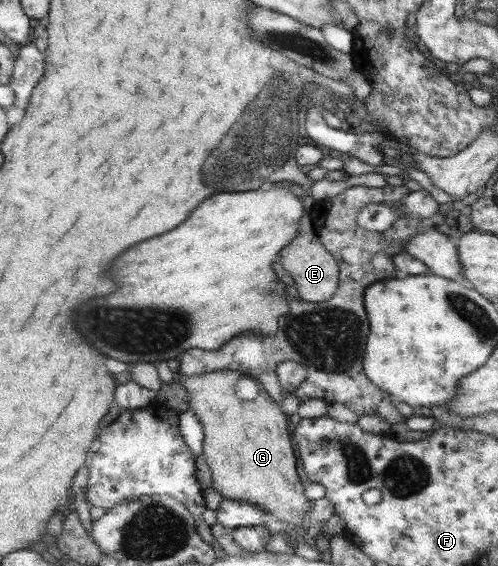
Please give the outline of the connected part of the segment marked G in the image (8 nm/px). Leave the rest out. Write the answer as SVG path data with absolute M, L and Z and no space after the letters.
M219 370L206 374L190 376L190 378L179 378L179 382L186 388L189 408L196 419L202 424L203 444L202 455L206 465L210 467L211 487L224 498L245 500L250 505L259 507L263 513L273 515L276 521L287 523L292 529L299 532L304 531L307 523L303 515L311 508L311 500L304 496L306 484L300 482L296 465L294 464L294 453L290 444L291 434L288 428L288 417L282 413L277 404L264 390L264 395L256 395L252 401L244 401L234 393L234 385L240 375L240 371Z

